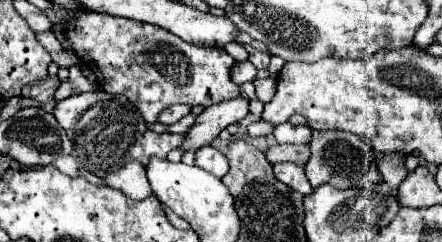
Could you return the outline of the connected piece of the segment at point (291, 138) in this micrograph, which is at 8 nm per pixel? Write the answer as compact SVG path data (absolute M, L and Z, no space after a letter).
M284 122L274 128L274 138L276 138L276 142L286 142L286 144L308 144L310 142L310 128Z

